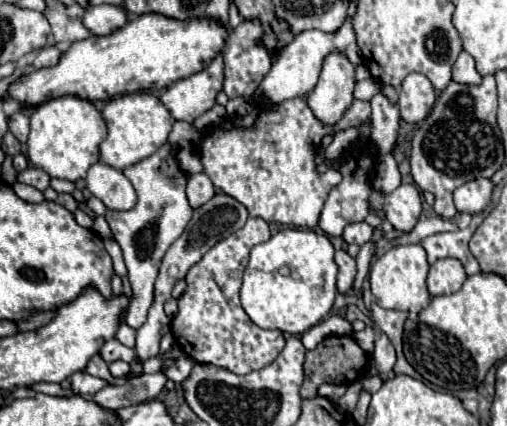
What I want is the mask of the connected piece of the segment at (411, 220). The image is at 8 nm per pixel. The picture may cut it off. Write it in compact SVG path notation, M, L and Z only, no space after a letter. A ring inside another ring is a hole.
M399 185L383 199L383 209L397 231L411 231L421 215L421 195L415 185Z

